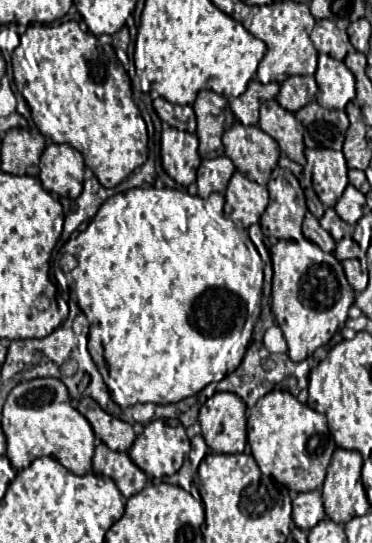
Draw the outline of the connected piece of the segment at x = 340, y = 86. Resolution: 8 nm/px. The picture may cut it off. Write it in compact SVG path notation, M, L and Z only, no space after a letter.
M318 56L318 104L324 108L344 110L350 100L354 100L354 74L346 68L342 60L332 60L330 56Z

